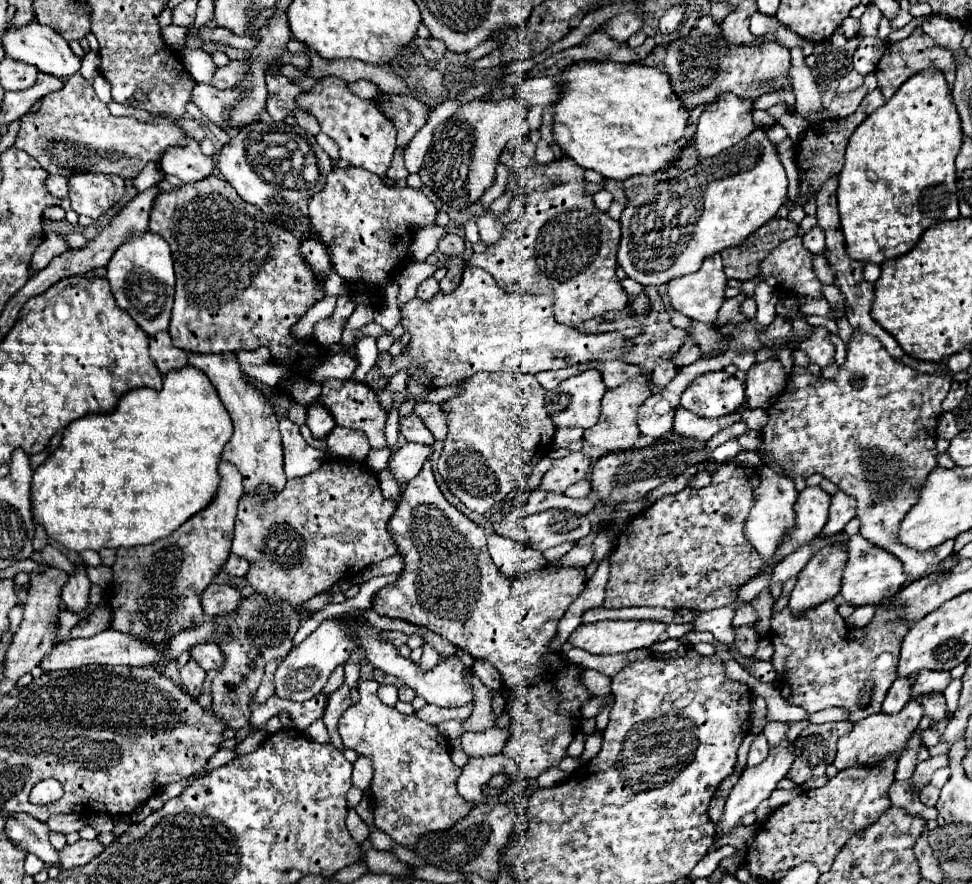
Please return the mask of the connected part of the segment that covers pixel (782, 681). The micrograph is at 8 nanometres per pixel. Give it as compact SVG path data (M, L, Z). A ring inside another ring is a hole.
M828 600L826 604L820 604L798 616L792 616L788 608L772 614L770 640L774 644L774 684L780 688L780 694L788 704L802 706L808 714L830 706L840 706L852 712L852 722L858 722L870 714L880 712L880 704L888 688L898 678L896 666L900 644L912 624L902 620L904 608L878 606L876 614L864 628L850 628L848 624L840 624L836 620L837 609L837 604ZM866 682L872 684L872 694L870 702L862 708L860 692L864 690Z

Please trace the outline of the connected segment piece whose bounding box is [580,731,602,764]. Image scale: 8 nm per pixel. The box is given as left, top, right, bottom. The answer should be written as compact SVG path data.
M595 731L592 735L587 737L585 741L585 747L582 755L580 756L580 761L583 764L588 763L601 749L602 737Z

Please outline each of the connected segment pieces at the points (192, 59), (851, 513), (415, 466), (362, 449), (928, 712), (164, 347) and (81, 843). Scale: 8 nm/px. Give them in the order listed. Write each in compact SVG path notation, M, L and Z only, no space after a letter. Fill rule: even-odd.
M184 48L180 52L182 56L182 64L184 68L190 72L190 76L196 80L196 82L210 82L212 78L212 72L214 72L214 62L212 62L212 56L204 50L190 50L190 48Z
M836 492L832 496L832 506L830 506L830 518L822 530L824 536L832 536L840 532L852 518L856 516L856 500L846 494L846 492Z
M406 442L402 448L398 448L390 454L386 470L392 472L392 476L398 484L408 484L420 472L422 464L426 462L426 458L430 454L432 454L430 446Z
M334 428L326 438L326 456L342 456L342 458L350 458L356 462L364 462L370 446L366 436L362 436L362 432L354 432L348 428Z
M926 694L917 696L915 700L921 703L922 708L924 708L924 716L930 718L932 722L938 722L938 720L948 716L946 700L944 700L942 694Z
M158 332L150 338L150 356L156 362L160 374L166 374L174 368L184 368L188 364L186 352L172 344L168 332Z
M78 840L74 844L66 844L62 850L58 850L58 856L60 856L62 868L76 868L76 866L88 864L102 850L104 850L104 846L98 840Z

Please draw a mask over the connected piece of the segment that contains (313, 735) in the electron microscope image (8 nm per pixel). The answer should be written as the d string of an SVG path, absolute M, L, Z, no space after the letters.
M322 719L316 720L305 731L305 734L314 742L320 744L329 743L330 737Z

